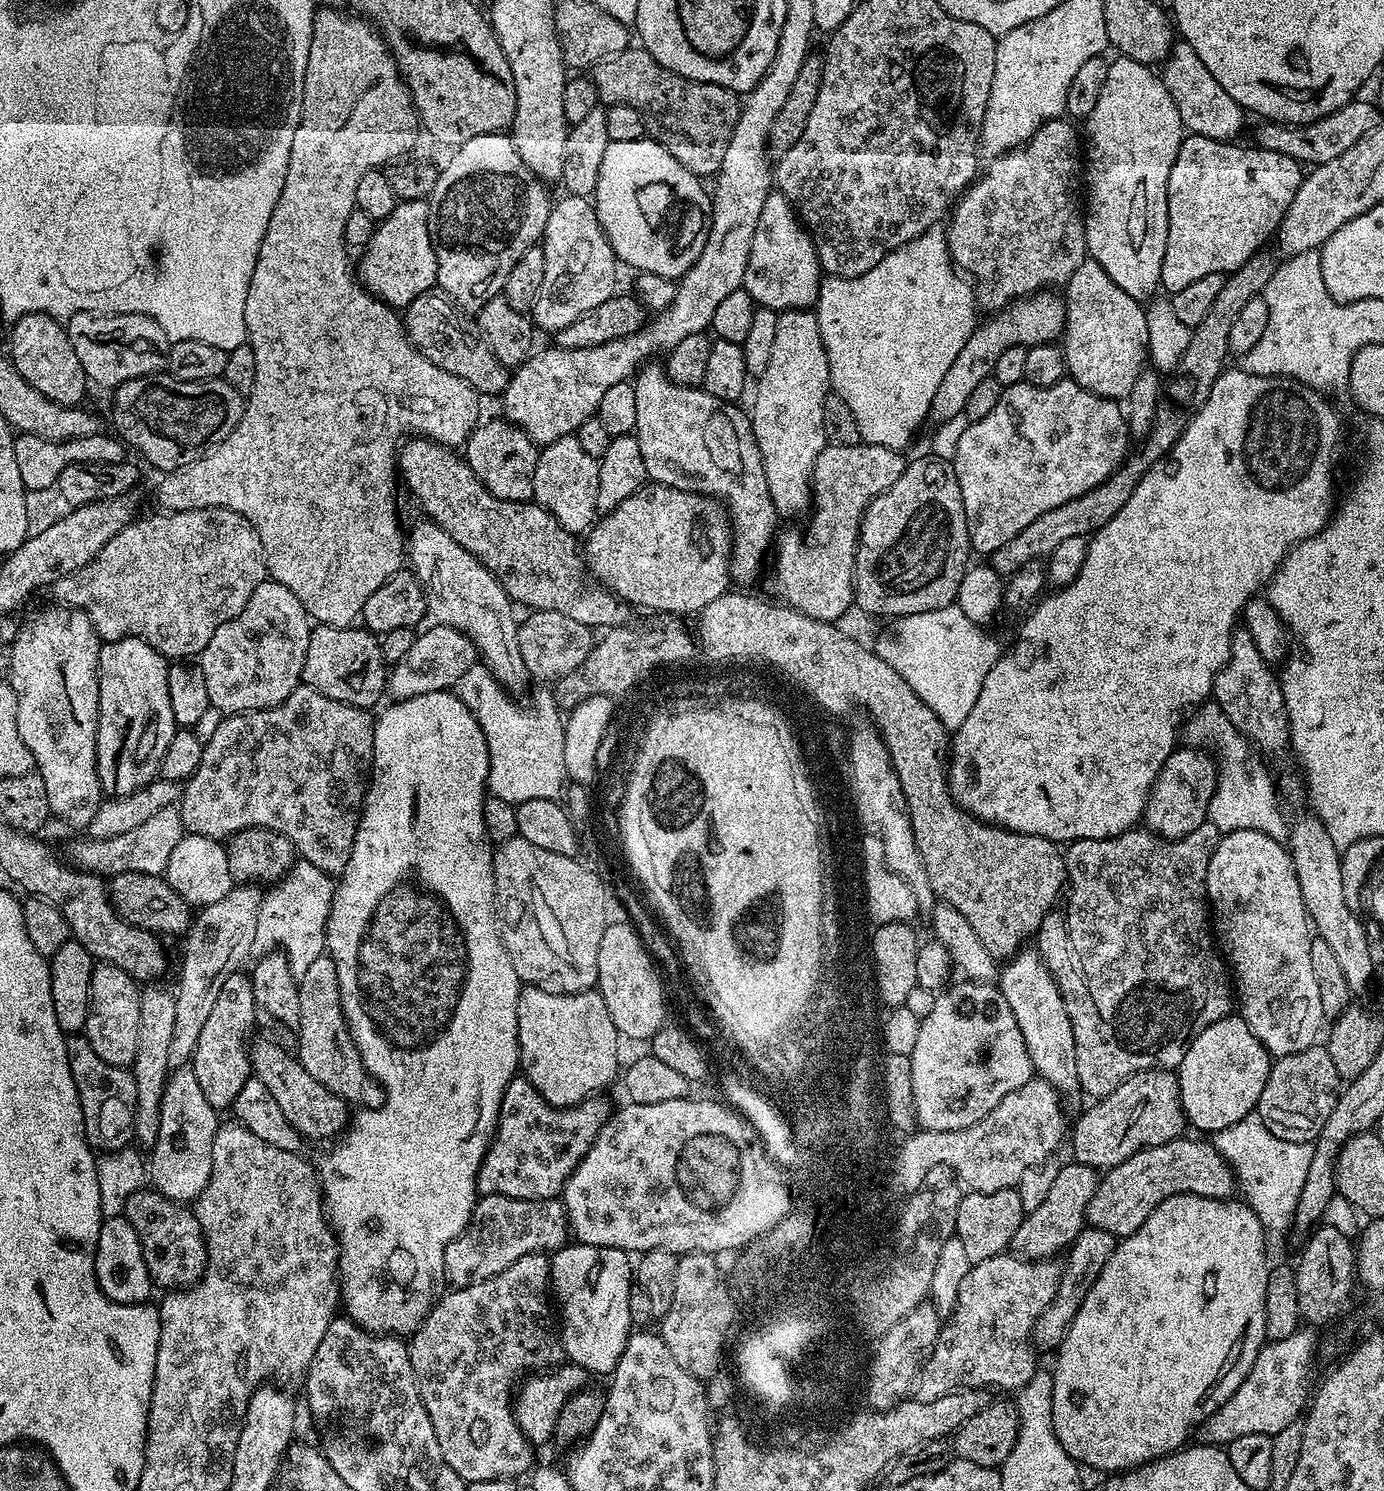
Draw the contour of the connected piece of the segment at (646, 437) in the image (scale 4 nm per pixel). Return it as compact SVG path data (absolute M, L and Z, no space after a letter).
M656 362L645 363L637 371L634 383L634 398L638 405L638 422L634 435L638 442L638 450L642 450L642 458L646 462L649 481L678 490L697 492L721 501L732 522L731 579L735 583L737 580L740 583L737 585L740 586L754 585L752 583L755 582L764 559L767 556L769 559L770 549L778 532L778 513L770 498L770 486L766 486L766 470L762 466L758 442L752 433L749 413L745 409L743 412L742 409L736 408L740 406L735 403L714 398L714 394L705 392L703 387L674 383L668 379L667 371L661 365L659 368Z

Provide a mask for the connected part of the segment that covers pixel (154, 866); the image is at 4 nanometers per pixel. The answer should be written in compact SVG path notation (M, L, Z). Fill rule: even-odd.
M173 806L158 810L158 814L146 818L142 826L134 826L134 830L126 830L126 834L101 840L91 838L76 840L69 846L68 852L72 855L70 860L75 867L86 872L94 872L101 878L111 878L127 872L158 876L167 873L170 854L174 854L174 846L178 846L184 835L186 833L180 817L180 809Z

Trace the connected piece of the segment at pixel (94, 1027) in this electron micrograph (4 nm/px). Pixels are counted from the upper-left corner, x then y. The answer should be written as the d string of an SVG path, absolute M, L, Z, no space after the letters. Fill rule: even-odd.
M97 963L90 978L90 1010L86 1014L83 1035L94 1046L94 1054L102 1062L110 1062L123 1068L131 1065L138 1050L138 1002L140 988L138 982L126 970L113 964Z

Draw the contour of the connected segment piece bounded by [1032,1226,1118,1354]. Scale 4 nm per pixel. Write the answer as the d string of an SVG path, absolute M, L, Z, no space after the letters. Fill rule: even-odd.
M1085 1226L1078 1234L1078 1238L1074 1238L1074 1242L1066 1252L1068 1268L1066 1264L1056 1297L1050 1302L1050 1306L1046 1306L1043 1314L1036 1319L1036 1328L1032 1332L1035 1347L1041 1353L1052 1354L1059 1349L1061 1342L1066 1338L1066 1330L1070 1326L1070 1322L1074 1322L1074 1314L1078 1314L1078 1306L1082 1306L1090 1286L1094 1286L1098 1274L1102 1274L1102 1266L1106 1266L1110 1254L1114 1254L1117 1243L1117 1237L1110 1235L1106 1230L1098 1230L1091 1226Z

